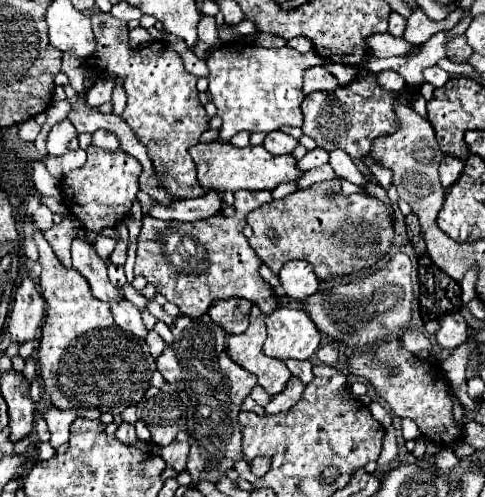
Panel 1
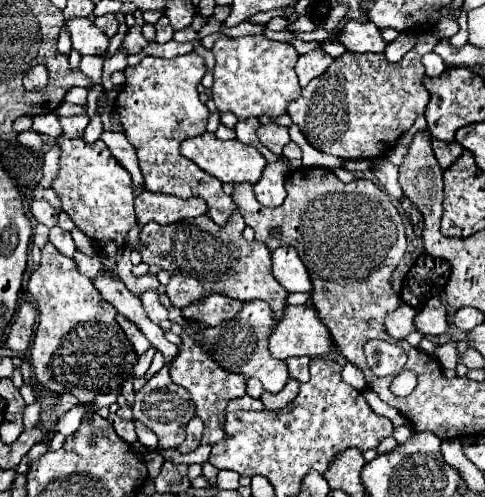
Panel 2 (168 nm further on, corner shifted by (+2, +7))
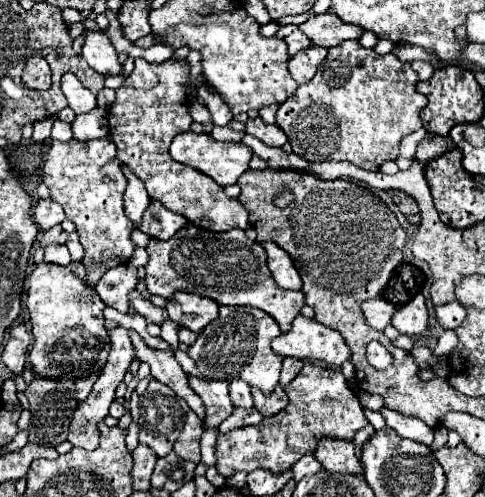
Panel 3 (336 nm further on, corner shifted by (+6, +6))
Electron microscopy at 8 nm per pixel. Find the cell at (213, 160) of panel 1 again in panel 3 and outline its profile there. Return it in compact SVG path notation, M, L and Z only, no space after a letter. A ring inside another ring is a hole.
M187 131L187 133L177 135L173 139L173 143L171 143L169 153L171 153L171 157L177 163L189 165L189 167L193 167L193 169L209 175L221 187L227 187L227 185L237 183L237 179L249 169L249 159L253 155L253 151L247 145L243 145L243 143L219 143L219 141L215 141L207 133L193 133L193 131Z

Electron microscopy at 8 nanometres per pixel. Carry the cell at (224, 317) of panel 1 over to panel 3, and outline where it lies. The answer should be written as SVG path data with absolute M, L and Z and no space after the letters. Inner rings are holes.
M185 291L175 293L167 301L165 309L169 311L169 319L173 323L183 325L191 331L201 331L219 313L219 305L211 301L209 297L201 297L201 295L193 295Z

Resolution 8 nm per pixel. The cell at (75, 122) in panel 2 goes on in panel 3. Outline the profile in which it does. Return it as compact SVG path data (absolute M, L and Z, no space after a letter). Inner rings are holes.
M95 107L93 111L85 113L85 115L77 115L77 119L73 121L73 135L79 141L91 141L91 139L101 139L101 137L109 137L109 129L107 129L107 111Z

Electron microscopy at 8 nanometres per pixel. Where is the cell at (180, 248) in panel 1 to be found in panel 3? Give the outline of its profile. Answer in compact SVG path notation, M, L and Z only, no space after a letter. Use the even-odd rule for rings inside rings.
M187 225L175 233L169 241L151 239L149 263L145 265L147 289L151 295L171 299L175 291L195 293L211 297L219 305L251 305L269 313L281 327L289 331L293 319L305 305L303 291L281 289L267 267L267 253L257 241L249 241L245 231L233 229L227 233L201 231L195 225Z

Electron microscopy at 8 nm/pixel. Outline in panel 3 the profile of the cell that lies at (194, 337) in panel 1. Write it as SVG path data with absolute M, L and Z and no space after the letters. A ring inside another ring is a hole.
M189 377L191 389L203 399L207 417L205 427L219 427L219 423L231 415L233 403L229 399L229 383L227 381L205 381L199 377Z

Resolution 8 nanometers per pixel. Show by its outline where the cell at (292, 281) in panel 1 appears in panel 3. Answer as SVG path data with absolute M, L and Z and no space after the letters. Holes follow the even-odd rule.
M273 241L261 243L269 255L269 269L273 273L273 279L283 289L301 289L301 277L293 265L293 261L287 257L287 253Z

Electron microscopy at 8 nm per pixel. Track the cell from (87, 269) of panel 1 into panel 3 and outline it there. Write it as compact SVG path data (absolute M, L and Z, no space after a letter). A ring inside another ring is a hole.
M133 330L128 331L131 341L133 341L133 347L137 351L137 355L141 357L141 361L149 363L151 365L151 375L169 385L177 397L185 399L187 405L201 417L201 421L205 419L205 407L201 405L201 399L193 393L193 389L189 387L189 381L187 381L187 373L181 369L181 365L175 361L173 353L169 351L155 351L155 349L149 349L143 339L137 335L137 332Z

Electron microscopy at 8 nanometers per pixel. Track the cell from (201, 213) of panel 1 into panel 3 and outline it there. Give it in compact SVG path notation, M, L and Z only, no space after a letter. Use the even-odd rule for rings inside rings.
M151 201L149 207L145 209L143 223L139 229L153 239L165 241L165 239L171 239L185 225L187 225L187 219L183 215L165 209L159 201Z

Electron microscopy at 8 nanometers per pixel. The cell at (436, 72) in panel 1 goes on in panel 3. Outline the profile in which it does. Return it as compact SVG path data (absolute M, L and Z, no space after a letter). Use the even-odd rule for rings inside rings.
M413 61L411 67L417 71L417 75L419 75L421 81L427 81L433 75L433 71L435 71L435 67L429 61Z

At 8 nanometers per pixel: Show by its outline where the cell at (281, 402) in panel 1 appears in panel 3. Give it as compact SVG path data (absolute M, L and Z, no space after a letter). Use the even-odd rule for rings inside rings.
M277 385L271 395L263 395L259 389L251 389L251 393L253 393L255 409L263 417L273 417L275 413L279 413L281 409L285 409L285 405L287 405L287 395L285 395L285 391L283 391L281 385Z

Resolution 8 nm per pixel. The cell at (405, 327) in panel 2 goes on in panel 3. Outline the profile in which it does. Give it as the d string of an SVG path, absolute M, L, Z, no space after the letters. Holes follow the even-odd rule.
M383 297L377 299L369 299L361 303L361 313L367 321L367 325L371 325L377 331L383 331L385 325L391 323L391 315L395 313L395 305L385 301Z

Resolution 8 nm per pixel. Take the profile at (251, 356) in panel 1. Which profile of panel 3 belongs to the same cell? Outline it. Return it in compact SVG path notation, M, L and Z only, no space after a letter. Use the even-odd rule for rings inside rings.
M219 307L219 317L211 321L197 341L189 347L189 357L197 363L199 371L207 379L243 379L253 387L259 387L265 395L273 393L279 383L279 371L283 357L273 353L271 341L281 333L277 321L255 307Z

